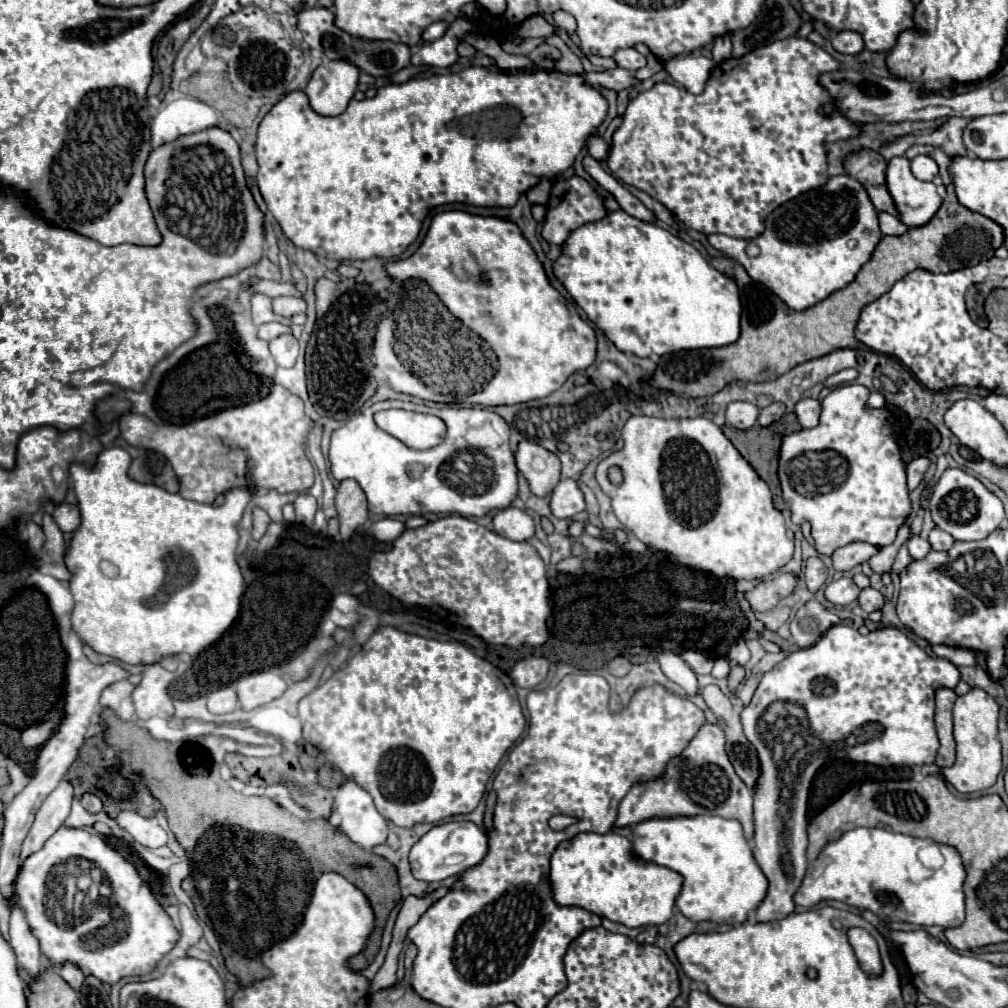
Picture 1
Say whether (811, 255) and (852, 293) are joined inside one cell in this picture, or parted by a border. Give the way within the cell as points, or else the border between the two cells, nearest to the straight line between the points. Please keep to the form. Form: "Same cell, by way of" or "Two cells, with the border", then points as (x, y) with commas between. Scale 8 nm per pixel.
Two cells, with the border (810, 308), (825, 300), (833, 292), (841, 290), (841, 288), (845, 288), (847, 284), (850, 284), (871, 257)

